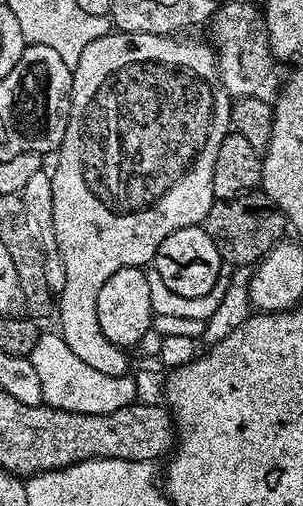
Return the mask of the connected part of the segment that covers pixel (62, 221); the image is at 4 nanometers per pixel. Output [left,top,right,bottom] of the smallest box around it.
[51,31,233,376]

